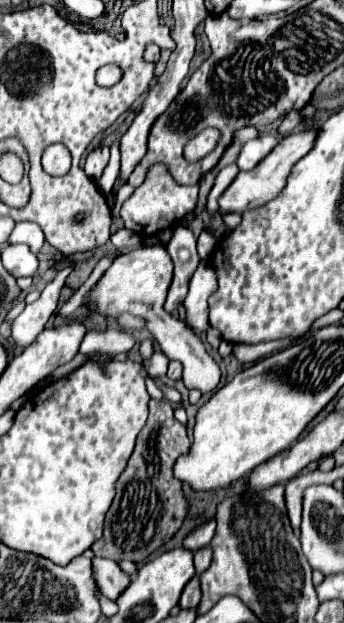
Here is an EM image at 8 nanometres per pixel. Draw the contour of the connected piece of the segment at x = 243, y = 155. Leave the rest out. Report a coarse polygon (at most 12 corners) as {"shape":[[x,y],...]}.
{"shape":[[272,134],[248,140],[236,160],[252,170],[278,144]]}

